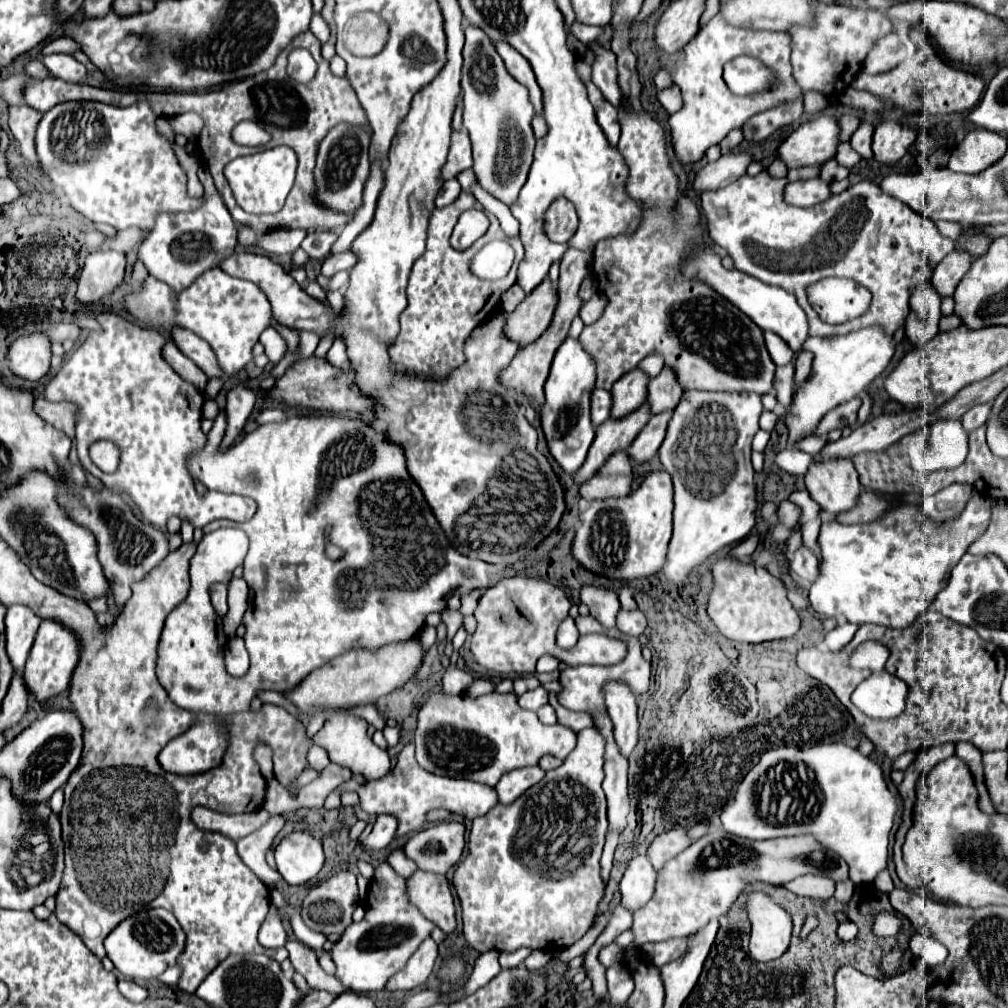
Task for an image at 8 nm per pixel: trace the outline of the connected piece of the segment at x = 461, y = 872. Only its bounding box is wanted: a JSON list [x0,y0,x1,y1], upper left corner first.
[454,727,606,953]

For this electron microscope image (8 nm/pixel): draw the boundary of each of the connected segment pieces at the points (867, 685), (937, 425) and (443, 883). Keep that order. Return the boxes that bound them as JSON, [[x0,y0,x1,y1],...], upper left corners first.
[[852,671,906,719],[922,419,968,471],[406,871,454,933]]

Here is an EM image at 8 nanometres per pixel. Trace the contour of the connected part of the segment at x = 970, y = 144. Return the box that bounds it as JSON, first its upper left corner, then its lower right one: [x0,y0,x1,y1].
[948,129,1006,173]

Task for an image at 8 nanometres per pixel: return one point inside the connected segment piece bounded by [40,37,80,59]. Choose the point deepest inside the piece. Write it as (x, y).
(59, 45)

